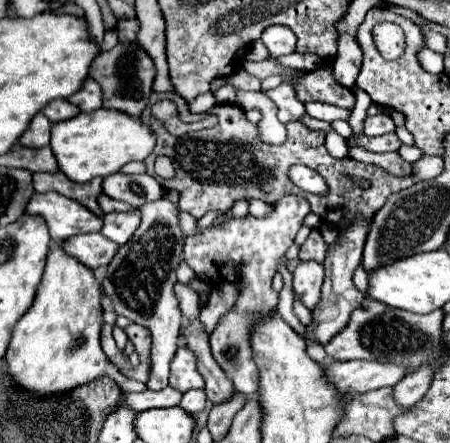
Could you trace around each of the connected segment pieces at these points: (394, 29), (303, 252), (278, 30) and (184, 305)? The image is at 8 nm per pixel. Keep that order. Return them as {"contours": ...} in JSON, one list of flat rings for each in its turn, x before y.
{"contours":[[[384,22,374,26,372,30,376,48,382,56,396,60,404,54,405,37,403,30,395,24]],[[314,228,308,236,308,240,300,246,300,260,316,260,316,262,324,262,324,254,328,250,328,244,324,242,322,234,318,228]],[[268,26,262,34,262,42,266,44,272,58,292,54,296,48,296,36,288,26]],[[176,282,174,294,176,294,178,302,180,302,180,310,182,310,182,314,184,314,184,320,190,320,190,318,194,318,196,314,200,314,196,292,192,292,188,286]]]}

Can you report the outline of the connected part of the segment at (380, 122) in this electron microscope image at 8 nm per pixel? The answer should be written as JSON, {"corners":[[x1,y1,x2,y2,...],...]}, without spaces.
{"corners":[[388,114,366,116,366,120,364,120,364,134,366,136,382,136,386,132,392,132,394,128,396,128,396,124]]}

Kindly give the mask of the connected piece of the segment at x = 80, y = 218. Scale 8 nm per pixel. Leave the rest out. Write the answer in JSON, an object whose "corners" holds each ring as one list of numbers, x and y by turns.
{"corners":[[34,192,26,204,26,214,42,216,52,240,56,242,62,242,74,234,100,232,104,224,100,216,92,214,88,208,56,192]]}

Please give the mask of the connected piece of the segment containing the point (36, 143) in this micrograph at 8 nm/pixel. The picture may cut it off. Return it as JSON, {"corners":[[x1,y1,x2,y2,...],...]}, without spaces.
{"corners":[[36,114,36,118,32,118,28,132,24,132,20,136,20,144,28,146,28,148,40,148,40,146,48,146,50,142,50,130,52,130,52,122,48,118,44,118,44,114]]}

